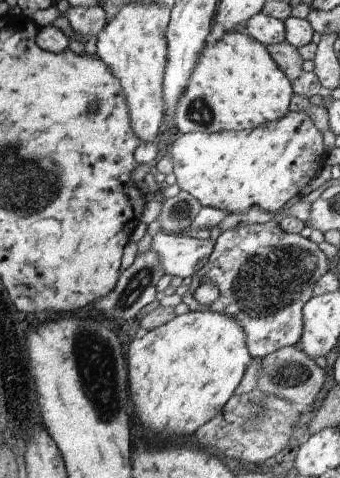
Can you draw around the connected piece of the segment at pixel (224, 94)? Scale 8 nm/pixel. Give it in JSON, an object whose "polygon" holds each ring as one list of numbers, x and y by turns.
{"polygon":[[225,32,222,39,215,43,206,43,202,54,190,74,188,86,178,100,174,114,175,132,214,133,226,130,252,130,258,126,284,118,289,112,288,105,293,95,293,86,282,70,276,66,267,46,242,32]]}

